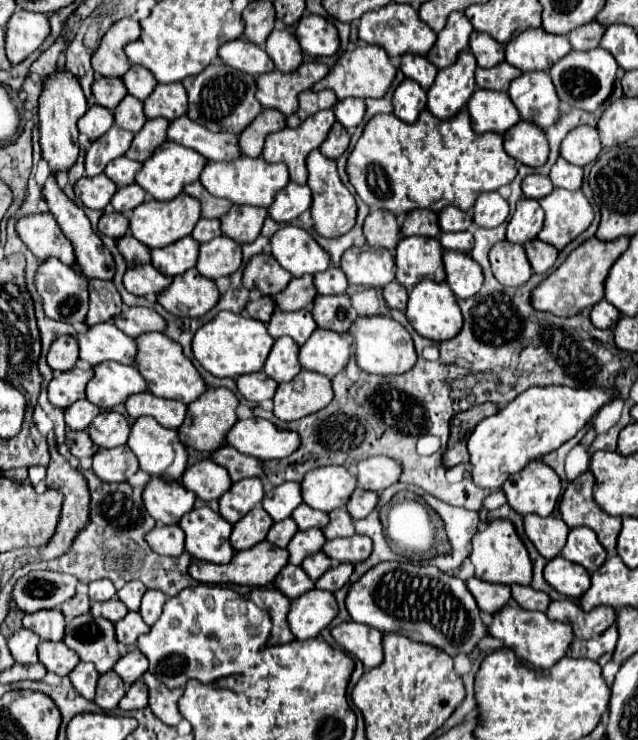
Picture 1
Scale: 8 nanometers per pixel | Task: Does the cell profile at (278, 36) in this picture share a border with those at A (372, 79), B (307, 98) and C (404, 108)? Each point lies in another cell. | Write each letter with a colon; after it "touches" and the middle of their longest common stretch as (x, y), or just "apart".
A: apart
B: apart
C: apart

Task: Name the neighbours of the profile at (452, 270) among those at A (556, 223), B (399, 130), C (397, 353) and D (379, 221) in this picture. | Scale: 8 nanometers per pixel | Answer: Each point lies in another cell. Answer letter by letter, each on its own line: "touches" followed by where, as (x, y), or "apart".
A: apart
B: apart
C: apart
D: apart

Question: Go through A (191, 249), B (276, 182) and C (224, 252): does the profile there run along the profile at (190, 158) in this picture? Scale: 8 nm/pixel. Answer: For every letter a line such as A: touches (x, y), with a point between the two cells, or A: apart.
A: apart
B: touches (201, 170)
C: apart

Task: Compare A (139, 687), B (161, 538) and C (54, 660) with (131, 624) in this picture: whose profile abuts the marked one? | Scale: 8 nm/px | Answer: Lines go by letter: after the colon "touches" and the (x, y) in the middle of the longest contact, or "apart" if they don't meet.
A: apart
B: apart
C: apart

